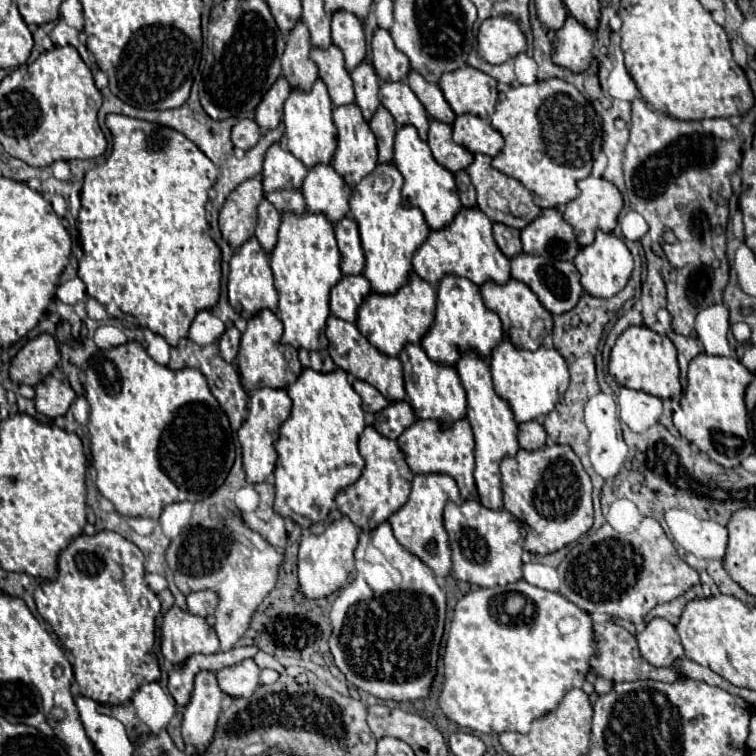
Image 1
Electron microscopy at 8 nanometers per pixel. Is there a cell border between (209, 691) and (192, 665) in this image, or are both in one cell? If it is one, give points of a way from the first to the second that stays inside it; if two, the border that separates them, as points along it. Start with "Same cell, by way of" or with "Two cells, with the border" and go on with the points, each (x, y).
Two cells, with the border (183, 708), (188, 704), (188, 701), (191, 699), (195, 676), (199, 674), (200, 671), (203, 670), (210, 670), (215, 672)

